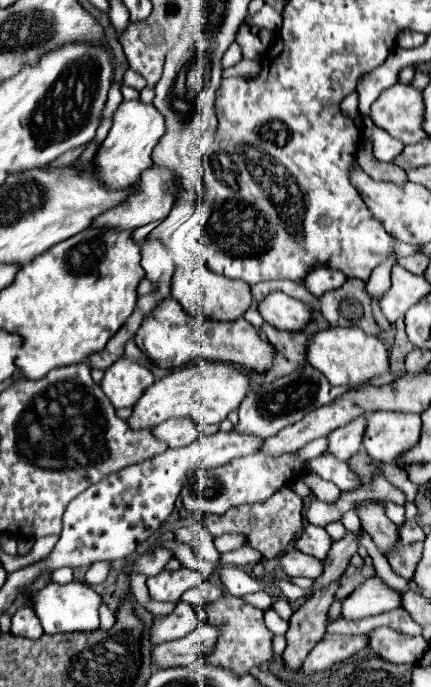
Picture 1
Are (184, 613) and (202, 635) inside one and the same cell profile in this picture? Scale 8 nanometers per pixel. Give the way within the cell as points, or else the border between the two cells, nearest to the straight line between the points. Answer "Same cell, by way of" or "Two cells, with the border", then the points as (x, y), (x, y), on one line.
Two cells, with the border (153, 646), (163, 642), (170, 642), (171, 640), (178, 640), (193, 632), (200, 623), (206, 623)

